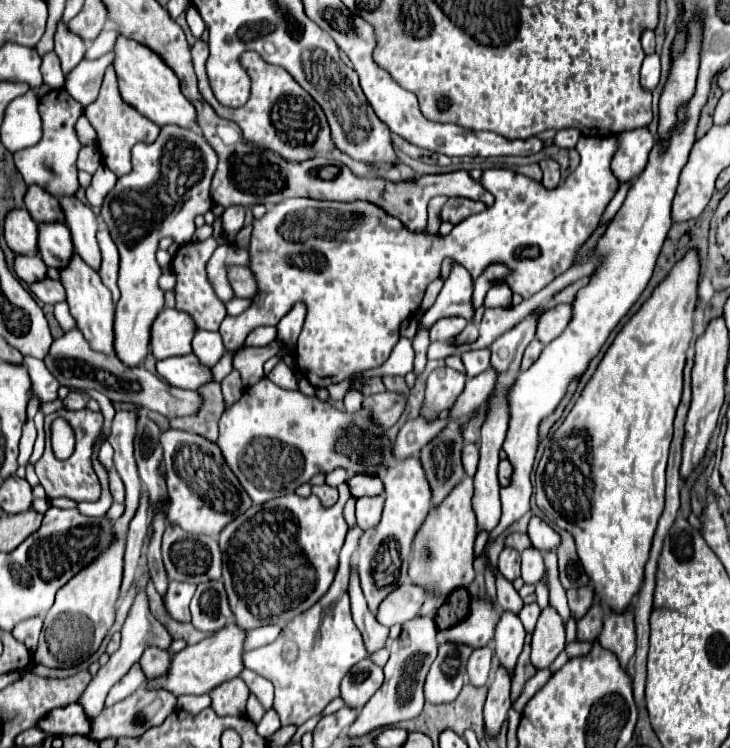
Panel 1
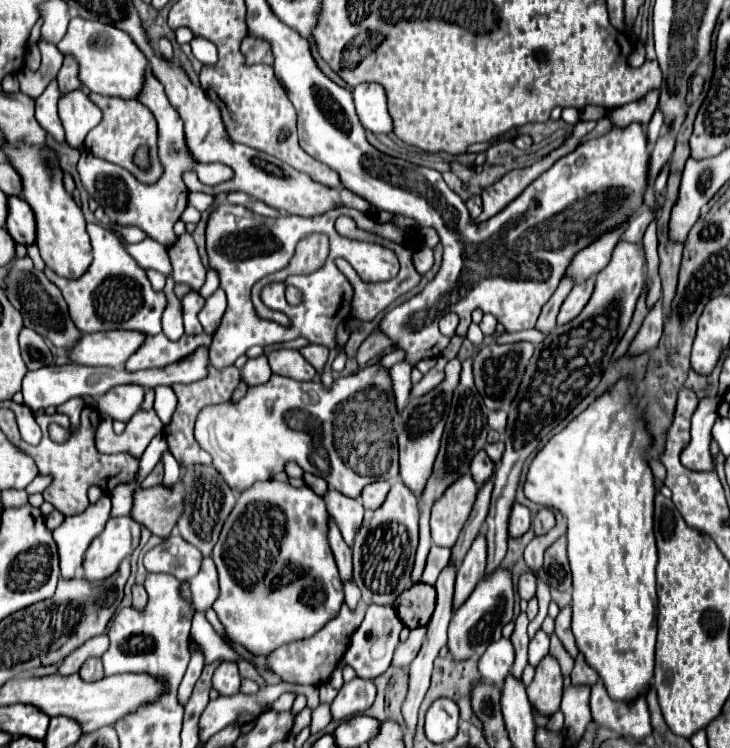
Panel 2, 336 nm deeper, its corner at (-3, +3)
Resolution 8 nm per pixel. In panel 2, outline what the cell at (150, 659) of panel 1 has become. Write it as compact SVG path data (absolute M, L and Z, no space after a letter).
M134 586L132 588L132 598L134 598L134 608L136 610L144 610L148 604L148 594L142 586Z

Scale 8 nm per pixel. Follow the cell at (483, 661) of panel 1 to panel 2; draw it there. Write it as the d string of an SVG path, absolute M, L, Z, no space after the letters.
M500 638L498 642L490 644L482 658L478 660L478 670L484 680L494 684L502 684L504 676L510 672L514 662L514 648L508 638Z

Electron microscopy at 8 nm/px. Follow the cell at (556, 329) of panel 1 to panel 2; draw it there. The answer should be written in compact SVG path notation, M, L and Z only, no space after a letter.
M588 278L584 282L574 284L574 288L570 290L570 294L566 296L566 300L560 308L558 324L568 324L570 320L574 320L584 310L584 306L588 304L588 300L592 296L592 290L594 290L594 278Z

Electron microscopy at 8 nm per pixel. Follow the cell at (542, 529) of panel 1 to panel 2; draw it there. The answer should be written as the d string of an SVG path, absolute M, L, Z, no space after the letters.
M514 504L514 508L512 508L512 516L510 516L510 526L508 526L508 532L510 532L510 536L524 536L528 530L530 530L530 526L532 526L532 514L530 514L530 510L526 508L526 506L522 506L522 504Z

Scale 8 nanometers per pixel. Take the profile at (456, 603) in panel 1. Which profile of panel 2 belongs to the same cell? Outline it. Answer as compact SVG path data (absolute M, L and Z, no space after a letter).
M414 584L398 598L398 616L408 628L426 626L436 608L436 588L428 584Z

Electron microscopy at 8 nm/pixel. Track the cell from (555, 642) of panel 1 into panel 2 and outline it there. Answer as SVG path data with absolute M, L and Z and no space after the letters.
M548 654L536 666L536 676L528 686L528 698L546 716L552 716L560 708L562 672L558 660L552 654Z

